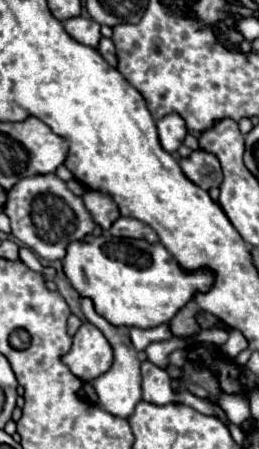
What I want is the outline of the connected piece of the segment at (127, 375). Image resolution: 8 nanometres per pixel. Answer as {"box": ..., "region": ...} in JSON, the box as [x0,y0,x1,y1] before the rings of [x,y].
{"box":[79,296,141,418],"region":[[[81,296],[79,298],[79,304],[81,304],[81,310],[83,310],[85,318],[91,324],[95,324],[105,334],[105,338],[109,340],[109,344],[113,348],[113,356],[115,356],[113,358],[113,366],[105,374],[101,374],[95,380],[91,380],[89,384],[93,386],[93,390],[95,390],[95,394],[99,398],[99,406],[105,412],[109,412],[113,416],[119,416],[119,418],[127,418],[127,416],[133,414],[135,404],[141,400],[141,372],[139,372],[139,364],[141,362],[137,358],[137,350],[133,348],[133,344],[129,340],[129,328],[127,326],[113,326],[113,324],[109,324],[101,314],[95,312],[93,302],[89,298],[83,298]]]}

